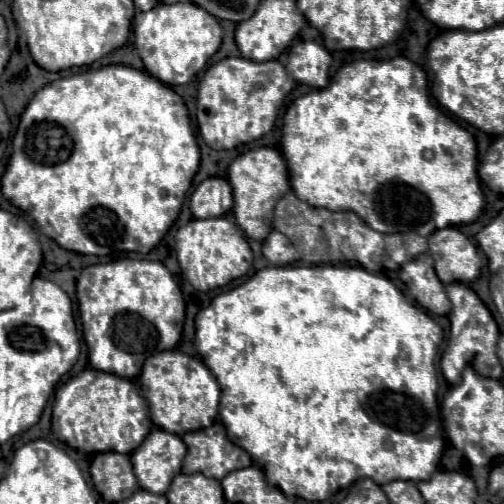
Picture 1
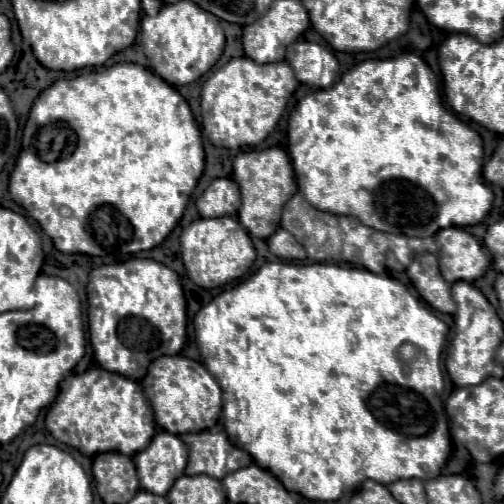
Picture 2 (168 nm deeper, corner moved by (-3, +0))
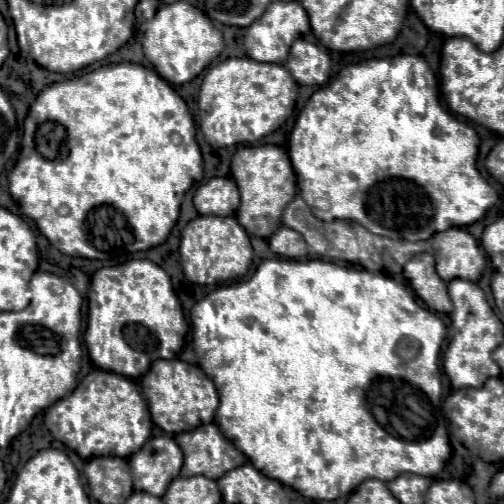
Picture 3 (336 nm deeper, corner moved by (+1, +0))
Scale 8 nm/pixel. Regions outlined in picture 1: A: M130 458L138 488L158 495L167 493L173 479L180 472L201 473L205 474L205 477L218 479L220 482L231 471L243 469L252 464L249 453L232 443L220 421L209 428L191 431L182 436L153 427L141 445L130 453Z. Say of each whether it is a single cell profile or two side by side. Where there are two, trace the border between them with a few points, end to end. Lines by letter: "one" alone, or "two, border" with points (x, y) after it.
A: two, border (181, 436), (180, 438), (186, 446), (186, 452), (181, 464), (182, 471)

